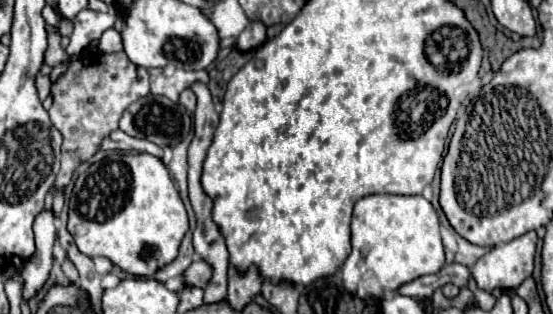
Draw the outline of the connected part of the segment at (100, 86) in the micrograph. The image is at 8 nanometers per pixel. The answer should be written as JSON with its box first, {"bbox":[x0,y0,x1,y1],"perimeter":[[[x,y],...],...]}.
{"bbox":[49,51,149,191],"perimeter":[[[123,51],[113,55],[93,53],[81,61],[69,63],[67,71],[51,85],[53,107],[49,109],[49,117],[51,117],[51,123],[63,135],[61,171],[57,173],[57,179],[53,185],[55,191],[63,189],[71,181],[73,171],[83,161],[95,155],[103,137],[107,137],[107,133],[117,129],[117,123],[123,111],[131,103],[135,103],[139,97],[145,97],[147,93],[149,93],[147,69],[133,65]]]}

